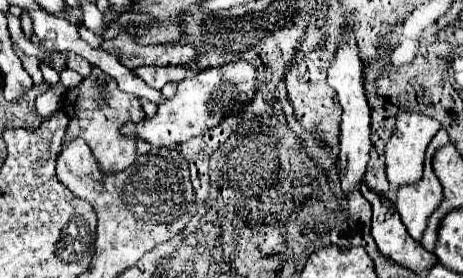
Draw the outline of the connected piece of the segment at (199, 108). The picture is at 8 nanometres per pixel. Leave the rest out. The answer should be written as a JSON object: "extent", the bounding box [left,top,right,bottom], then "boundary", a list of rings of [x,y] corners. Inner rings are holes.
{"extent":[121,61,255,147],"boundary":[[[237,61],[217,69],[195,73],[193,77],[179,81],[175,95],[159,103],[157,113],[153,117],[145,117],[137,125],[125,123],[121,127],[121,135],[129,139],[147,141],[153,147],[173,147],[177,143],[189,141],[191,137],[215,127],[223,117],[239,113],[255,93],[255,75],[255,67],[247,61]]]}

